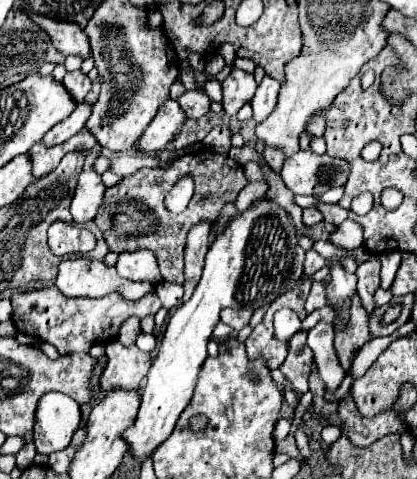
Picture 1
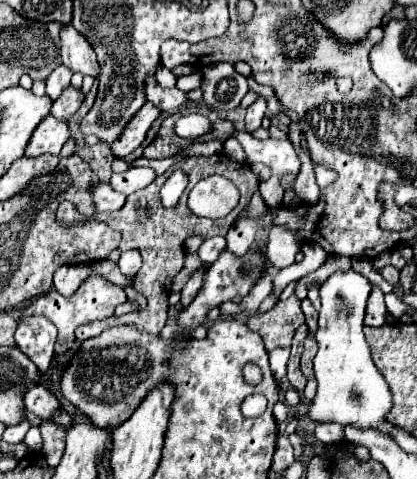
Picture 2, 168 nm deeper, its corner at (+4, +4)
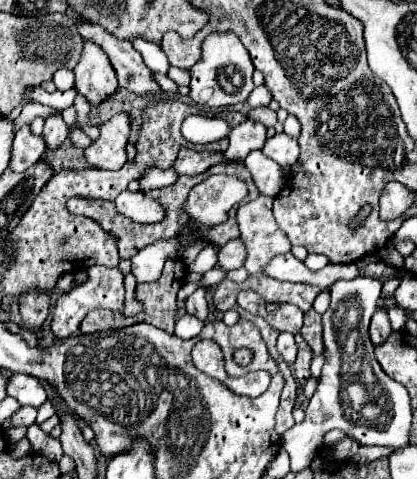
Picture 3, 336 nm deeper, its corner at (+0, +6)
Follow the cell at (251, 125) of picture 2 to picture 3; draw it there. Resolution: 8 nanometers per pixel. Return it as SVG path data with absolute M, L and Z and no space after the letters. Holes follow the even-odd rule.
M246 119L244 123L232 127L228 141L224 157L228 161L244 161L252 149L262 149L266 141L266 127L254 119Z

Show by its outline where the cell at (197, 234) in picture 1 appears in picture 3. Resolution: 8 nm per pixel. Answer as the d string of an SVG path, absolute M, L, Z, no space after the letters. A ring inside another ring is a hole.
M200 287L186 299L186 311L198 319L206 319L208 315L208 303L206 303L206 291Z

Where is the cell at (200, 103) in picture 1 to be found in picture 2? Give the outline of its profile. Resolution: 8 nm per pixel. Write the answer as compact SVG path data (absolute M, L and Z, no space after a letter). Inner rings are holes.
M148 75L148 79L144 79L144 91L146 91L146 99L150 103L154 103L154 107L158 107L162 113L174 113L178 111L188 99L186 93L180 89L162 89L156 81L154 75Z

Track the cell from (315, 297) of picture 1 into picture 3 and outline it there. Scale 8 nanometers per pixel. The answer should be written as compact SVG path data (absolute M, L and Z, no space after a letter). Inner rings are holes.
M310 309L304 315L304 327L300 331L304 335L304 339L310 347L312 347L312 357L318 357L324 352L324 344L322 339L321 315L316 313L314 309Z

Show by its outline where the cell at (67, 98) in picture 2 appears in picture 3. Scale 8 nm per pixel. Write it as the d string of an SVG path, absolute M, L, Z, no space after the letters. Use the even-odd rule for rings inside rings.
M56 111L54 115L50 115L50 117L46 119L46 125L44 125L44 139L46 139L48 149L60 147L60 145L64 143L66 135L68 135L68 125L64 123L62 113Z

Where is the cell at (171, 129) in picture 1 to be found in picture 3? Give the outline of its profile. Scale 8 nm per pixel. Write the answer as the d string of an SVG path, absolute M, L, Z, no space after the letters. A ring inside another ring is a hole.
M118 113L100 125L100 139L86 147L86 159L98 169L120 169L126 163L126 145L130 139L130 113Z

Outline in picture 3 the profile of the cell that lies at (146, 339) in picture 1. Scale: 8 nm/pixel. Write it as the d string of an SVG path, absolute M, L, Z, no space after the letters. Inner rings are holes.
M182 315L178 321L176 321L176 335L180 339L190 339L190 337L198 337L200 331L204 327L204 321L196 319L194 315Z

